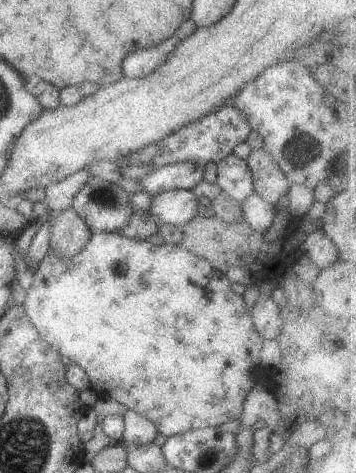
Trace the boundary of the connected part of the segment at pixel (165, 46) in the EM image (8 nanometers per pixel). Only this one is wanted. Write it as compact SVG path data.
M168 38L159 43L159 46L151 45L149 50L137 50L129 54L123 60L122 73L129 78L143 78L151 74L159 63L162 63L167 55L179 44L175 38Z

